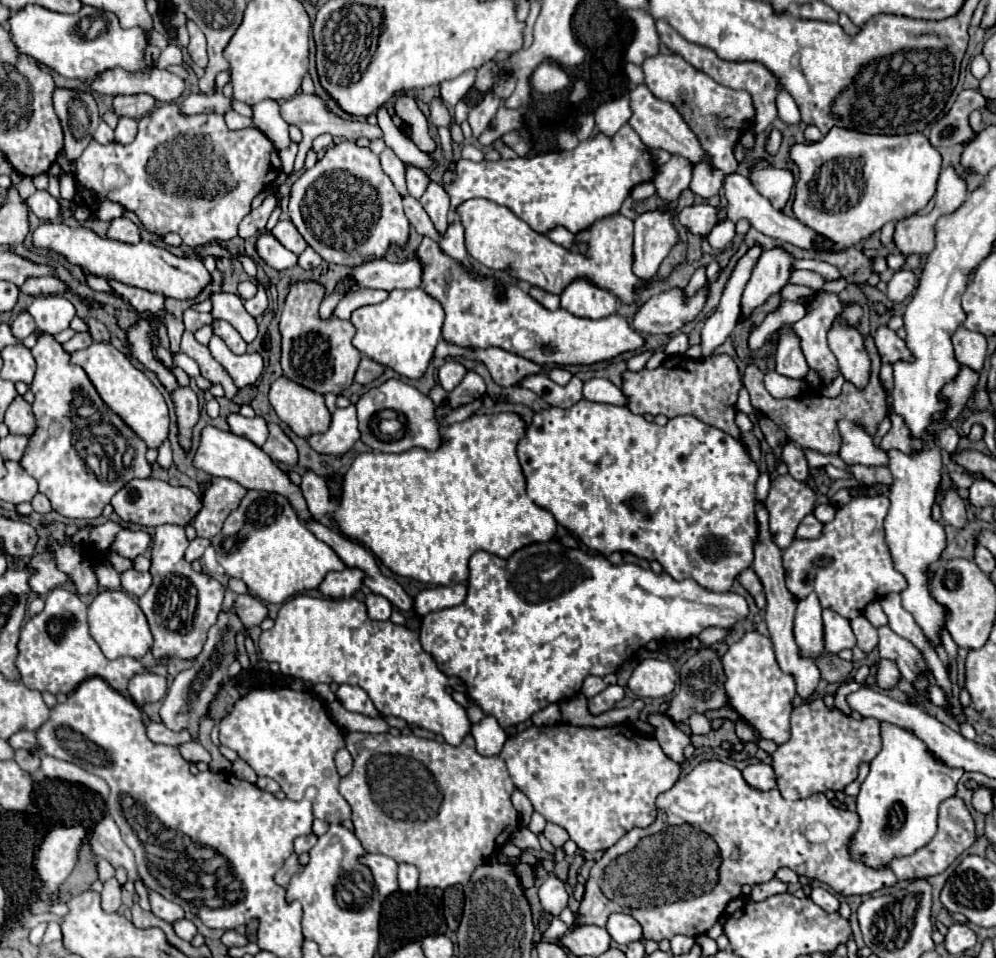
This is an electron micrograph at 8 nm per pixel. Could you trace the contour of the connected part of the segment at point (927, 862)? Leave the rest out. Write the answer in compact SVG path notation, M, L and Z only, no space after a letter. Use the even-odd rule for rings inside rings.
M950 797L946 801L942 801L940 811L938 811L938 833L934 835L934 839L918 849L914 855L910 857L900 857L892 861L892 871L900 881L910 881L916 877L932 877L942 873L958 855L962 855L962 851L966 851L968 847L972 847L976 843L976 827L974 827L974 819L970 815L970 811L966 809L964 801L960 797Z

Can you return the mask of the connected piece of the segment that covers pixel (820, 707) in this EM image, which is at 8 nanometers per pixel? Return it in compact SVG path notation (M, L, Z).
M820 697L800 703L792 711L792 737L772 753L776 787L784 799L802 799L826 789L842 791L858 777L858 767L870 763L880 751L880 721L852 719L840 709L828 709Z

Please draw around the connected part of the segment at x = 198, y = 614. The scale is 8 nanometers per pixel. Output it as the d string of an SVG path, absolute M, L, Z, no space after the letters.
M160 525L152 541L152 585L138 599L140 609L144 611L150 631L154 635L152 655L156 661L164 659L194 659L206 641L208 629L216 623L218 611L224 601L224 587L208 573L196 573L192 565L184 559L188 539L184 527L180 525Z

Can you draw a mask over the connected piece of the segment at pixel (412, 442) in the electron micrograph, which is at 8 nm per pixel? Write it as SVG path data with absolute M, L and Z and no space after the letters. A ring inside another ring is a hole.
M388 379L384 381L382 385L378 387L372 387L368 393L364 393L358 403L356 403L356 411L358 411L358 429L360 429L360 439L370 445L374 451L382 451L382 453L402 453L402 451L408 451L408 449L414 449L414 447L420 447L420 449L428 449L428 451L434 451L438 449L440 445L440 437L438 437L438 427L440 425L450 425L450 423L456 423L456 421L464 421L468 419L472 413L476 413L480 407L482 407L482 399L476 399L464 407L458 407L456 411L452 411L448 417L436 421L434 419L434 403L428 395L420 393L416 387L400 381L400 379ZM382 409L394 409L398 413L404 413L406 419L408 419L408 425L406 425L406 431L404 431L404 437L402 439L396 439L396 441L376 441L372 431L370 431L370 419L374 413L382 411Z

